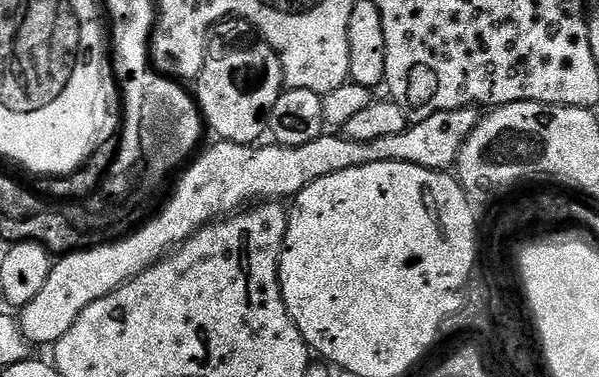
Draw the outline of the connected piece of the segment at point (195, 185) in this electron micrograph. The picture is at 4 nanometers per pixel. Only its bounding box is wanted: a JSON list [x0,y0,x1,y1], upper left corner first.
[21,107,479,346]

